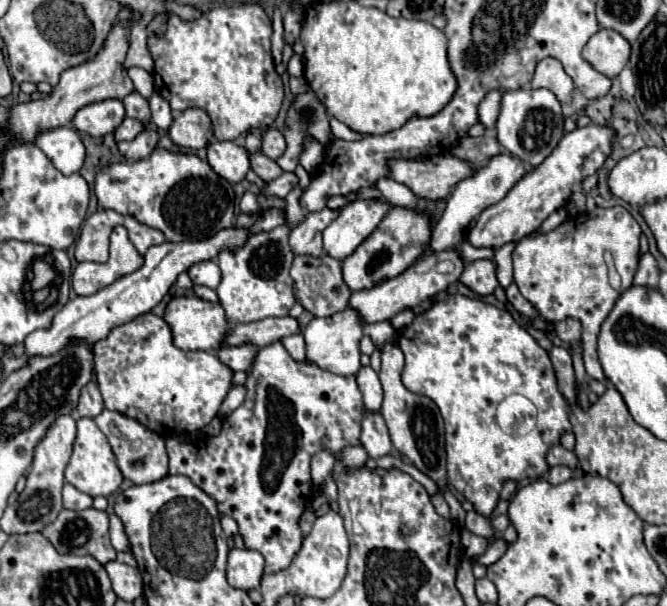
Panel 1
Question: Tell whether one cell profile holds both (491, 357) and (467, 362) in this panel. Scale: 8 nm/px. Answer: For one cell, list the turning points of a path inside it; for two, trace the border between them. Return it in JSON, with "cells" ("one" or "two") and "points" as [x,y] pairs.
{"cells":"one","points":[[479,359]]}

